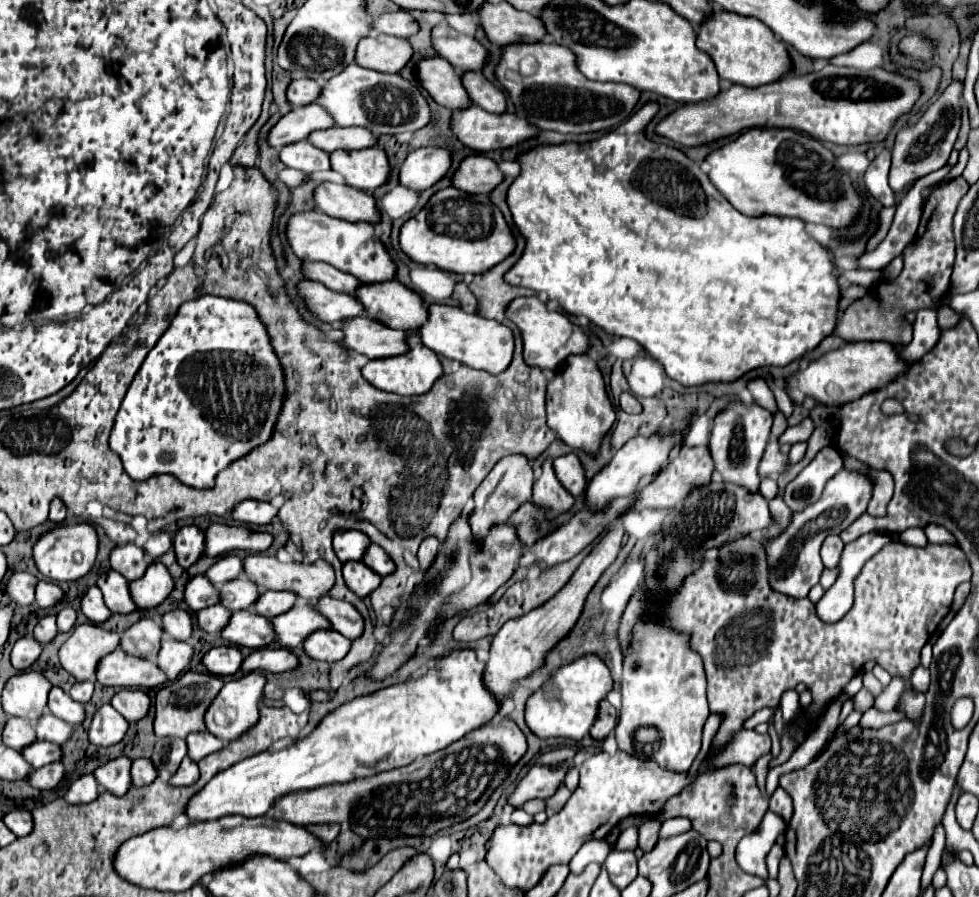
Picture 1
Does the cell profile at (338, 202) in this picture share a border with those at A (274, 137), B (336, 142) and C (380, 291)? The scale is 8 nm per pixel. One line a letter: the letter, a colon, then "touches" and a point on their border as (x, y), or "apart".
A: apart
B: apart
C: apart

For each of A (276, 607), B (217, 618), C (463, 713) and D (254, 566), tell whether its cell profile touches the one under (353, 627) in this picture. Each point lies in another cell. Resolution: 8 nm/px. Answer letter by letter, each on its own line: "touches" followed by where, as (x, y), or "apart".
A: apart
B: apart
C: apart
D: touches (320, 596)

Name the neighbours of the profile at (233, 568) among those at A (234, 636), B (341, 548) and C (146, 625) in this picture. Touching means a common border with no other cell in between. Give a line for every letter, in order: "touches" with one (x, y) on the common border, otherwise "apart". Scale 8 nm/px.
A: apart
B: apart
C: apart

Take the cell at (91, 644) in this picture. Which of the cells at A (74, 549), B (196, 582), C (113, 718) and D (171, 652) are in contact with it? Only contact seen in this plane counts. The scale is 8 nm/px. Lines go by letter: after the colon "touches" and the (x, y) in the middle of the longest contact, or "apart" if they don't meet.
A: apart
B: apart
C: apart
D: apart

